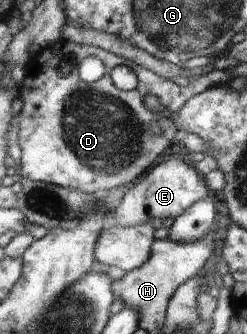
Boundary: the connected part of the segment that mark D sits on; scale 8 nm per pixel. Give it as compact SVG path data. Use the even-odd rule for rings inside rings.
M59 40L48 48L42 48L39 53L31 55L25 63L25 79L19 85L19 97L23 101L21 107L21 120L17 131L18 143L21 148L21 163L18 177L29 178L36 182L49 182L53 185L82 191L86 194L99 194L105 190L126 188L135 182L139 175L147 172L153 161L167 148L175 147L175 133L178 131L175 122L161 113L152 113L145 107L144 99L147 95L155 95L161 105L166 107L171 114L194 95L209 89L217 84L229 81L227 70L205 70L199 79L194 80L186 87L181 87L173 80L159 77L156 73L137 65L126 57L115 55L104 49L79 45L67 40ZM98 57L106 67L105 75L99 81L85 83L78 75L78 61L83 58ZM116 65L128 65L135 72L138 85L130 91L117 88L111 81L110 72ZM59 67L69 67L69 75L59 75ZM157 123L161 133L151 131L151 125Z

